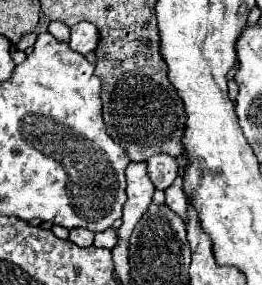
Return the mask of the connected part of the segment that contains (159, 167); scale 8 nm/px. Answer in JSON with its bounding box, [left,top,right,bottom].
[147,155,179,189]

